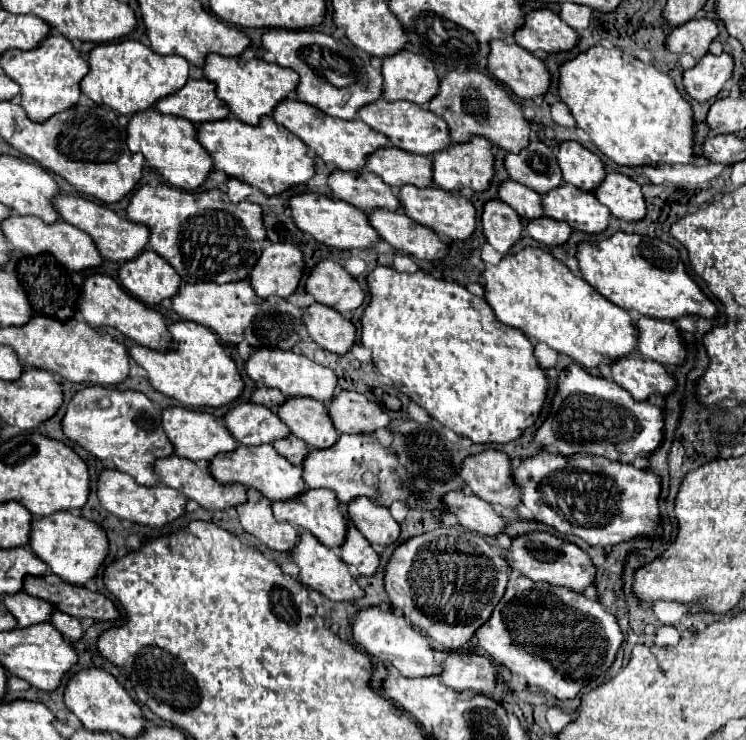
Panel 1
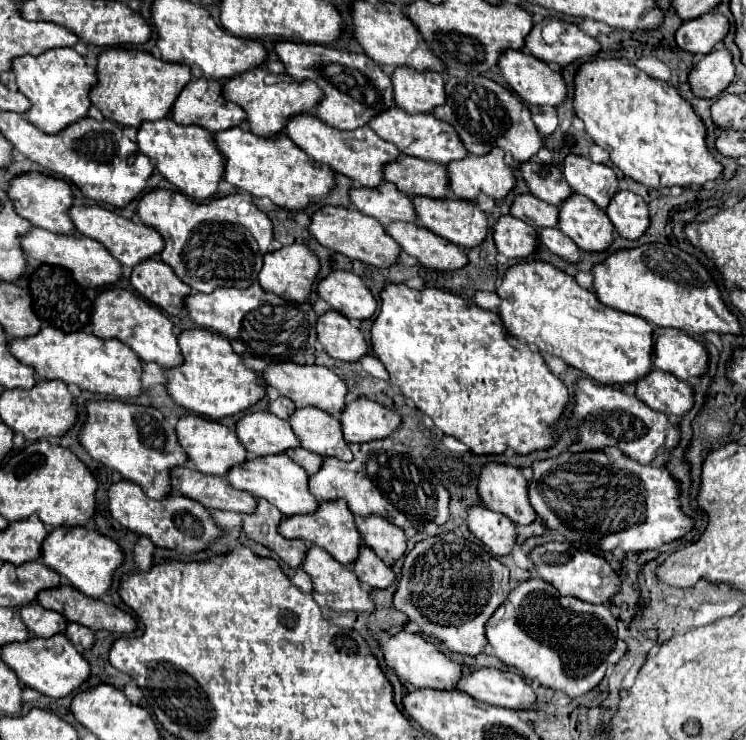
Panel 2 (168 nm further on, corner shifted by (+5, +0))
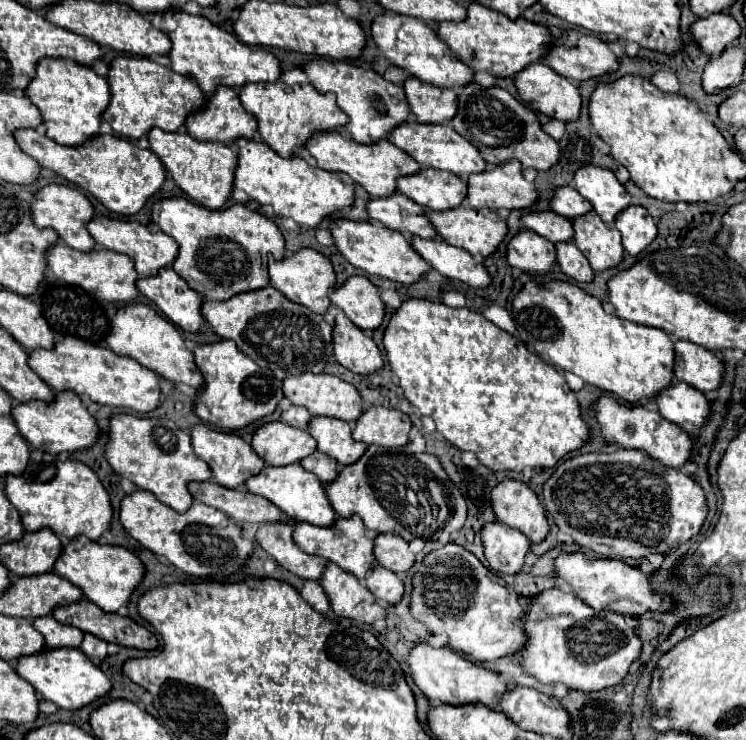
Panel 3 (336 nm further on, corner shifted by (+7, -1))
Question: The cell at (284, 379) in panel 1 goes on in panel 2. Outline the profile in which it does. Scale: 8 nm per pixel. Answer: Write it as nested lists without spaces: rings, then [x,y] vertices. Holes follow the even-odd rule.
[[[275,362],[269,364],[263,370],[263,380],[267,386],[279,390],[279,394],[291,398],[295,402],[295,406],[317,406],[325,412],[331,414],[339,414],[345,406],[345,394],[347,394],[347,386],[345,382],[331,372],[329,368],[323,366],[309,366],[309,364],[295,364],[295,362]]]

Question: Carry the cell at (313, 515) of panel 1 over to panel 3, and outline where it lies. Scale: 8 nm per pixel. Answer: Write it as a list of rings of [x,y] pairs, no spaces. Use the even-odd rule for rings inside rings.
[[[357,515],[351,519],[337,519],[337,523],[333,527],[317,527],[311,523],[297,523],[293,527],[293,539],[305,553],[325,557],[327,561],[339,565],[347,573],[353,573],[357,579],[365,579],[367,571],[371,571],[375,567],[373,539],[369,539],[365,535],[365,525]]]

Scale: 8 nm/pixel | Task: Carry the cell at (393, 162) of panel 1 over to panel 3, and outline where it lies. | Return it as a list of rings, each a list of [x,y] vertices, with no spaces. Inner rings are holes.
[[[423,169],[417,175],[401,177],[397,183],[403,195],[431,211],[447,211],[459,207],[467,197],[467,181],[449,171]]]

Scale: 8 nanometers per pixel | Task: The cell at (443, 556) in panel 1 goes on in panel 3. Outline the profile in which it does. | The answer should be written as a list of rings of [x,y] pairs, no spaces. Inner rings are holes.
[[[455,543],[429,553],[419,571],[413,575],[411,615],[417,621],[425,623],[433,633],[445,633],[451,639],[453,651],[471,655],[477,661],[495,661],[499,657],[517,655],[521,647],[525,647],[525,613],[527,609],[519,603],[519,595],[515,593],[515,589],[505,579],[483,567],[473,553]]]

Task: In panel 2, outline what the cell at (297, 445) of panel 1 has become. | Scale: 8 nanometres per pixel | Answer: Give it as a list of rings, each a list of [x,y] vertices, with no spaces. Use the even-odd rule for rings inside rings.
[[[299,446],[299,448],[291,448],[291,452],[287,452],[287,456],[289,456],[291,460],[295,460],[301,468],[305,468],[307,474],[315,474],[315,472],[319,470],[321,462],[323,462],[323,458],[321,458],[319,454],[309,452],[309,450],[301,448],[301,446]]]

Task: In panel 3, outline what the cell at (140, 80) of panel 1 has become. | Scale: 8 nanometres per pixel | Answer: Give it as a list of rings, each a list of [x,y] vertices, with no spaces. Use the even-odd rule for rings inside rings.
[[[117,57],[111,63],[107,81],[111,87],[111,103],[103,119],[125,139],[139,139],[153,127],[177,131],[185,125],[189,115],[197,113],[207,103],[207,97],[191,77],[177,75],[173,69],[161,67],[145,57]]]

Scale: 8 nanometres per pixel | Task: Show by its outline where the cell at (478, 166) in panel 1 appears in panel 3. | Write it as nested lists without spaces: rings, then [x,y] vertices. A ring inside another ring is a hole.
[[[509,161],[469,177],[467,203],[473,209],[529,209],[539,201],[533,183],[523,177],[523,165]]]

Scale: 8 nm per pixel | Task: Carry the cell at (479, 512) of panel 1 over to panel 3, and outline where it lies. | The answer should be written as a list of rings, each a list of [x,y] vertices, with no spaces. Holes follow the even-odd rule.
[[[495,521],[483,527],[481,539],[485,545],[485,557],[491,569],[499,573],[509,573],[509,575],[525,571],[529,539],[521,531]]]

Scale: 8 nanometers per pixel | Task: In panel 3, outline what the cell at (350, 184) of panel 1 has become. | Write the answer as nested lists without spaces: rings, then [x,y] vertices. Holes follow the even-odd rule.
[[[395,193],[385,199],[371,199],[367,205],[367,211],[371,219],[383,223],[393,231],[409,233],[421,239],[437,237],[433,223],[425,215],[425,207],[417,205],[403,193]]]

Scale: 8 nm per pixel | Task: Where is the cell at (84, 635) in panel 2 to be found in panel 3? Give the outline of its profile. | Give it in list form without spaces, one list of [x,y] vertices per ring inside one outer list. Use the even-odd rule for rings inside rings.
[[[85,633],[85,639],[83,639],[83,643],[81,643],[81,651],[83,651],[87,657],[91,657],[95,663],[107,659],[107,655],[109,655],[107,643],[101,641],[101,639],[97,639],[95,635],[89,635],[89,633]]]

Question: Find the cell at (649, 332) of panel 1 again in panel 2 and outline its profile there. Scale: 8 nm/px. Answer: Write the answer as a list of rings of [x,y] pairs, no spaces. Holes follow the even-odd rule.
[[[655,328],[653,368],[671,372],[679,380],[701,376],[707,370],[707,350],[701,342],[673,328]]]

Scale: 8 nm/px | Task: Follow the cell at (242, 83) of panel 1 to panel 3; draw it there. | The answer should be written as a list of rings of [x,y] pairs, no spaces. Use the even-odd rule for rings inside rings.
[[[247,83],[241,93],[243,107],[259,121],[259,135],[281,157],[293,157],[307,141],[321,131],[339,131],[347,125],[349,117],[337,107],[333,95],[321,95],[313,85],[285,85],[277,83]]]

